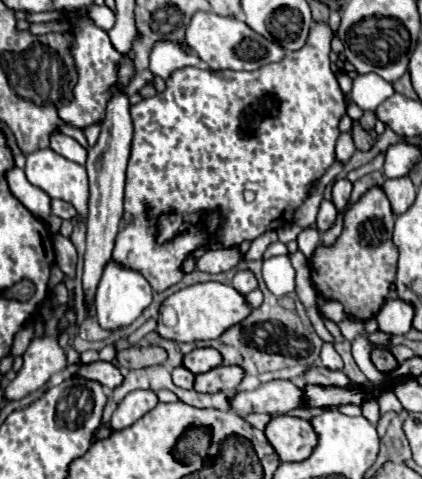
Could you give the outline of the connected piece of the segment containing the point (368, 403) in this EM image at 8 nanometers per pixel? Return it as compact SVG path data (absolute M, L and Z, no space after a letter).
M368 398L364 400L364 404L361 406L362 415L366 416L372 424L378 424L380 420L380 406L378 406L378 400L376 398Z

